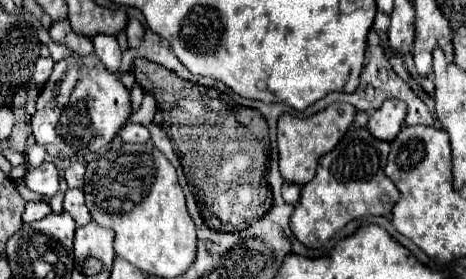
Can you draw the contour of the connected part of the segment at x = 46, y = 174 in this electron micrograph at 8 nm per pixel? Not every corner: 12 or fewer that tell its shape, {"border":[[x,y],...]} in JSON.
{"border":[[43,163],[29,171],[23,183],[51,197],[59,191],[59,169]]}

